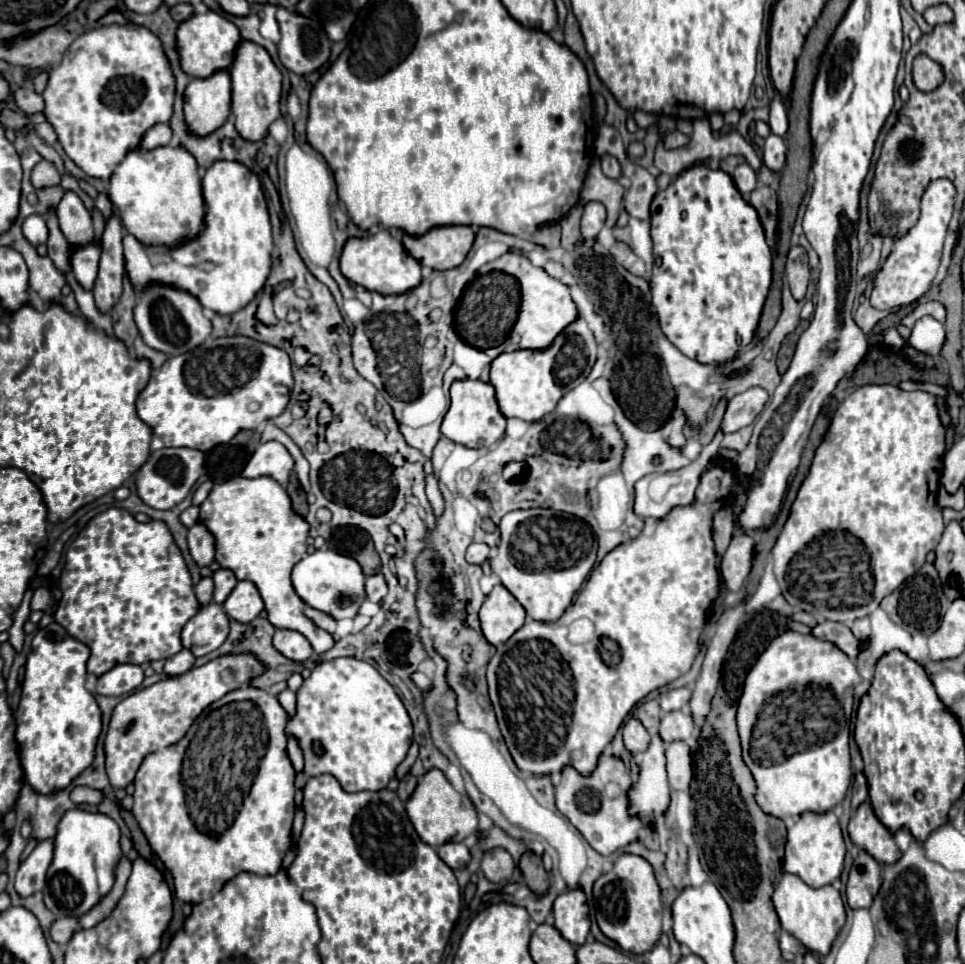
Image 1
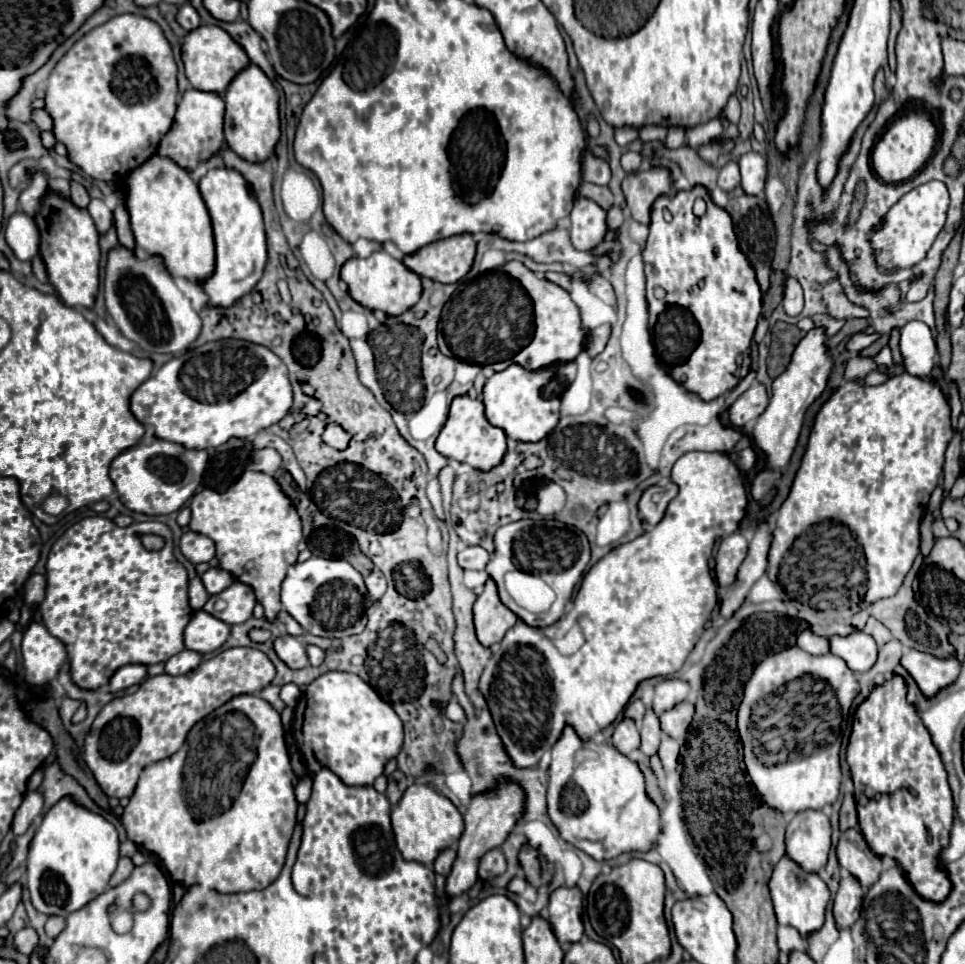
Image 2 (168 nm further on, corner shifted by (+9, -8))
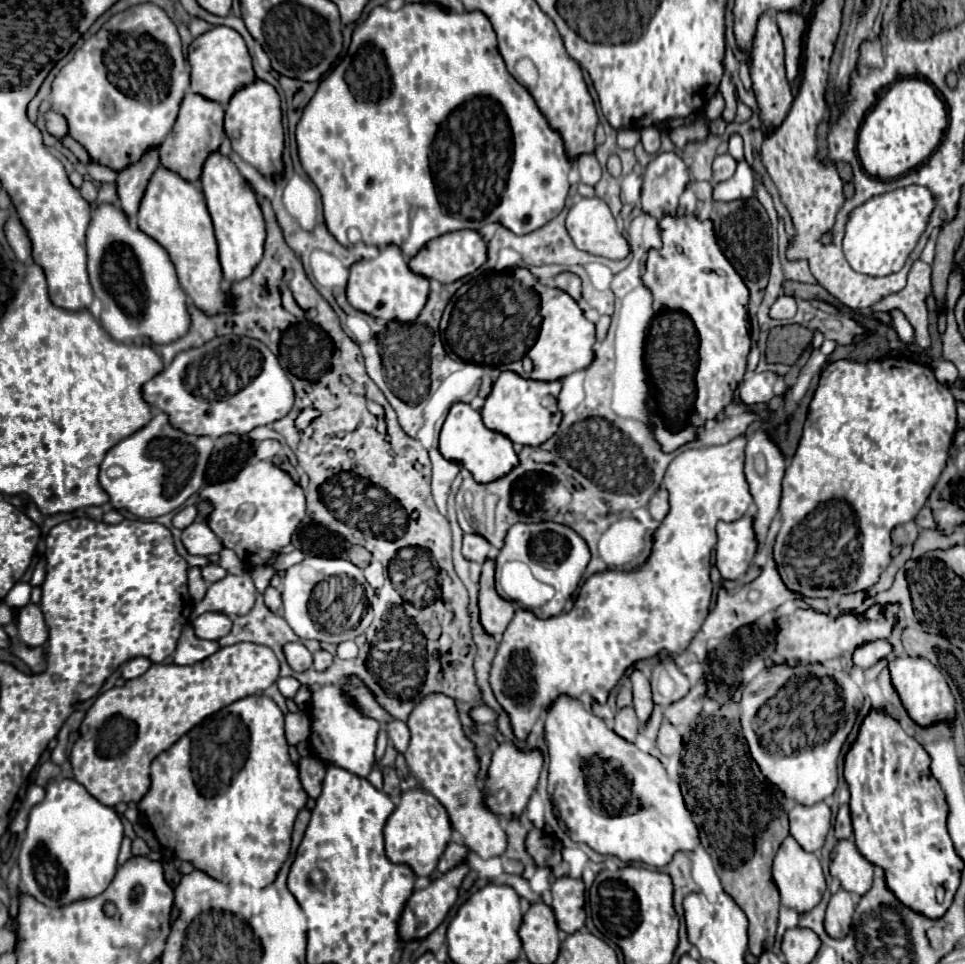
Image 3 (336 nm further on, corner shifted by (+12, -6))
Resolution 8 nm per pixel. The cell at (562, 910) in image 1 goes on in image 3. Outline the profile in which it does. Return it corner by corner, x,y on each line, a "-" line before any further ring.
561,877
551,885
553,913
557,927
565,933
575,933
585,925
585,885
581,879

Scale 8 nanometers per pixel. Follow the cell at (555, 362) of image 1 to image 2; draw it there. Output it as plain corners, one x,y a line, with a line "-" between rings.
576,363
552,365
538,371
526,371
520,365
494,373
484,385
484,407
486,419
504,429
504,433
522,443
536,443
544,439
560,421
560,397
576,377

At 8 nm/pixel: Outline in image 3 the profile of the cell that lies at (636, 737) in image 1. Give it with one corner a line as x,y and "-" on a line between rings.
625,707
625,709
621,709
621,711
615,715
613,731
615,731
619,737
623,737
625,741
635,743
635,739
637,739
637,735
639,735
639,719
637,719
633,707

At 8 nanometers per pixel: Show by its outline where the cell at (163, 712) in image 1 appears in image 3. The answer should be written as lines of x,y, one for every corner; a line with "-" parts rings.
237,643
223,647
205,661
195,665
151,665
149,671
123,687
113,687
99,695
81,723
81,735
71,751
71,765
75,781
81,783
103,805
117,805
121,801
139,801
147,793
151,761
177,743
189,729
193,729
207,715
227,707
229,703
263,693
279,677
279,661
269,647
255,643

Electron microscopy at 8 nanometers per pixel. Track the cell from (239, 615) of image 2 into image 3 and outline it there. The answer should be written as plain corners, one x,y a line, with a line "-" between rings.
249,573
243,575
227,575
225,579
209,585
205,599
195,605
193,617
205,611
221,611
229,617
239,617
249,613
257,597
253,579

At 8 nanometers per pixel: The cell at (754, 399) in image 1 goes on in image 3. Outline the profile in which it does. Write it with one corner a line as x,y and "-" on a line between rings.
753,373
749,379
745,379
745,383
739,389
739,399
753,407
753,405
765,405
769,403
775,393
773,393
773,385
777,381
775,373

